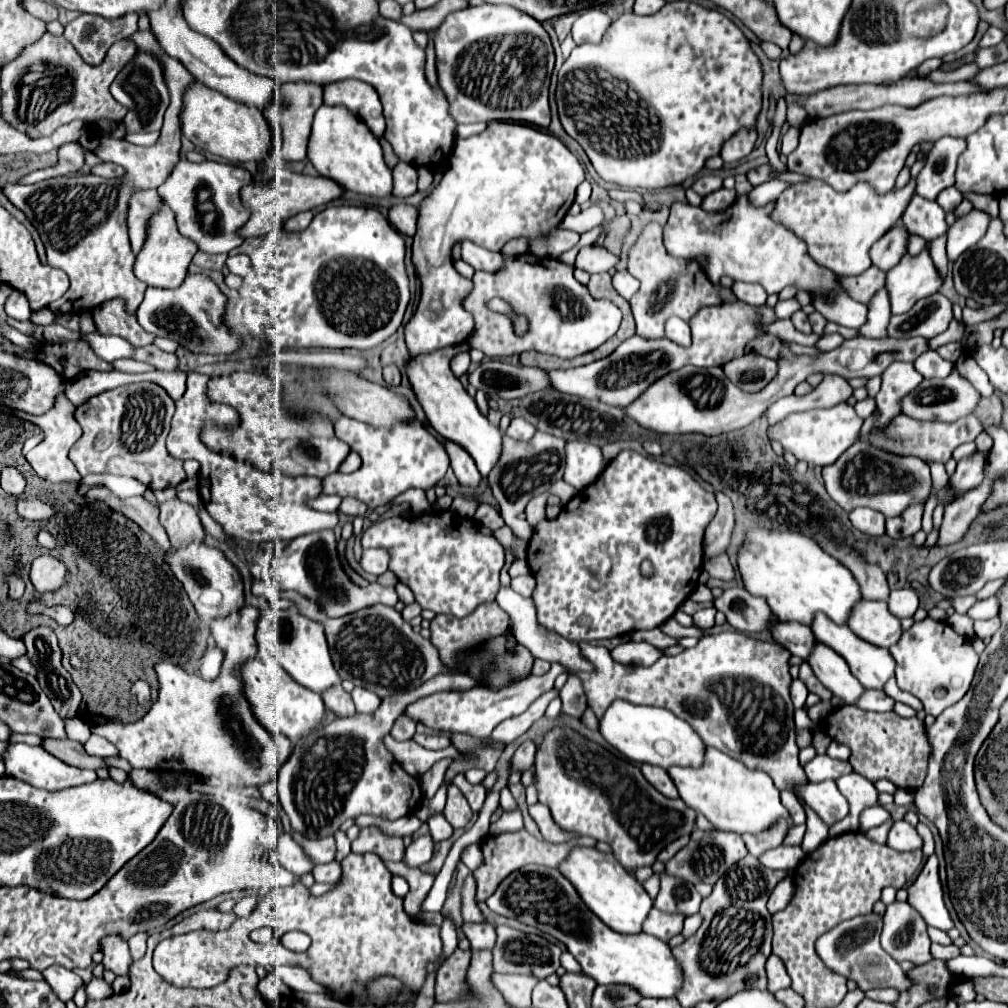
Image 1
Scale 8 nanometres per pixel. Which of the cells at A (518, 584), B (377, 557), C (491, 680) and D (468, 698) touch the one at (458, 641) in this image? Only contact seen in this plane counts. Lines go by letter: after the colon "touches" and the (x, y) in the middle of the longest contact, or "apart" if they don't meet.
A: apart
B: apart
C: touches (478, 642)
D: apart

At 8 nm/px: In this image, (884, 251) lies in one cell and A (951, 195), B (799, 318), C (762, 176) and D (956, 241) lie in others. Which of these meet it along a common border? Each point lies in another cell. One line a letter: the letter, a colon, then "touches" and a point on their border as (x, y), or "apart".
A: apart
B: apart
C: apart
D: apart

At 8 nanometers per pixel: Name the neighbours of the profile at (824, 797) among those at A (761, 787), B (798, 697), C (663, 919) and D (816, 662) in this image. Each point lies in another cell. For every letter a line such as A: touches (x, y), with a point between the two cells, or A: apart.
A: apart
B: apart
C: apart
D: apart

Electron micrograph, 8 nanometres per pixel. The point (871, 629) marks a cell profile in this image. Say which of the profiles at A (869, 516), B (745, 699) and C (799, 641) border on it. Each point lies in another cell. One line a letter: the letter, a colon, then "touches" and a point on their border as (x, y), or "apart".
A: apart
B: apart
C: apart

